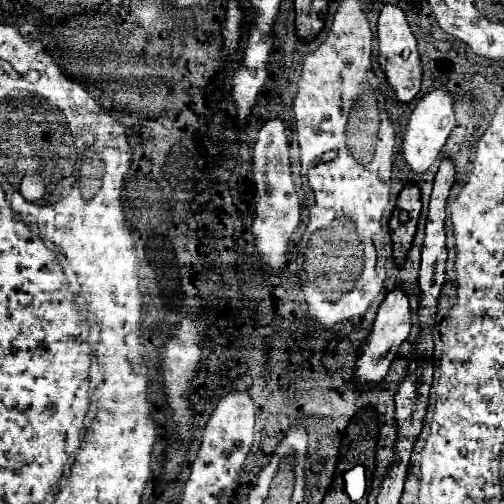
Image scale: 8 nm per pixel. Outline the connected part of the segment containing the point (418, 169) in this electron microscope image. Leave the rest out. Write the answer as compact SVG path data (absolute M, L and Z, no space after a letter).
M439 87L427 95L423 95L417 103L417 107L413 109L413 113L409 115L407 121L407 129L403 135L403 159L407 163L407 167L417 173L423 175L429 171L429 167L437 161L451 129L455 127L455 115L453 115L453 97L445 91L445 87Z

